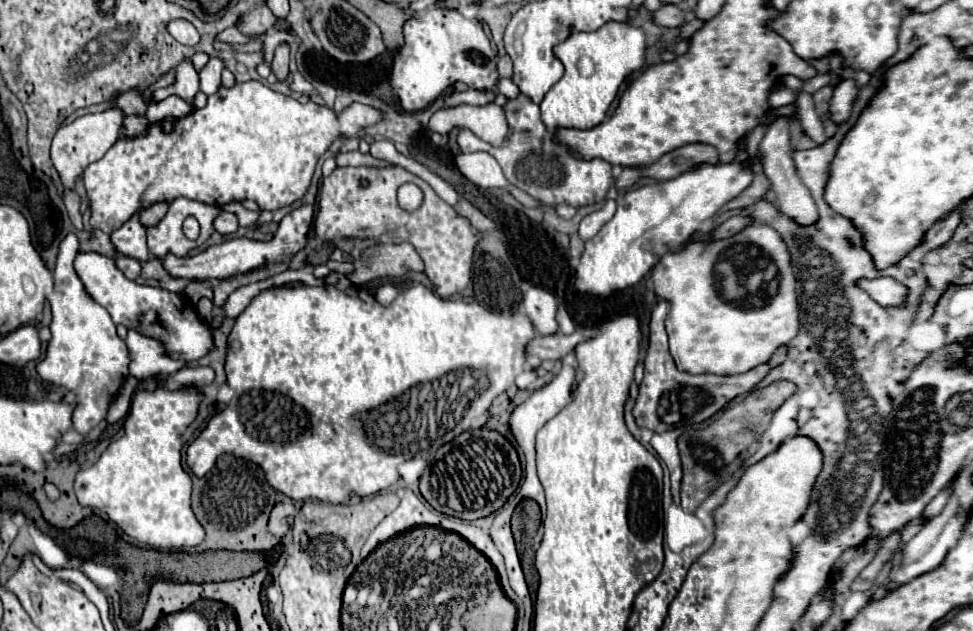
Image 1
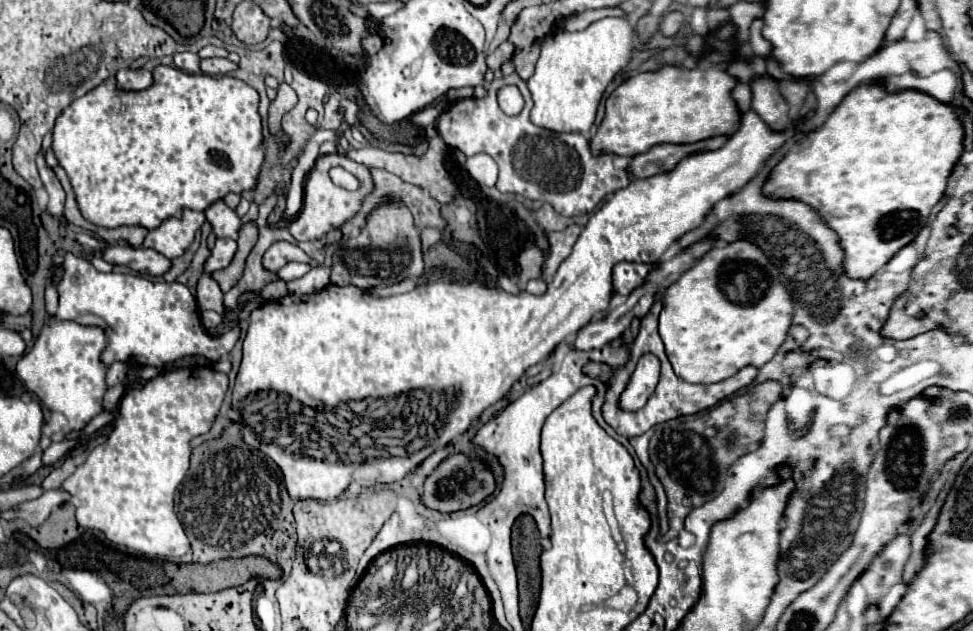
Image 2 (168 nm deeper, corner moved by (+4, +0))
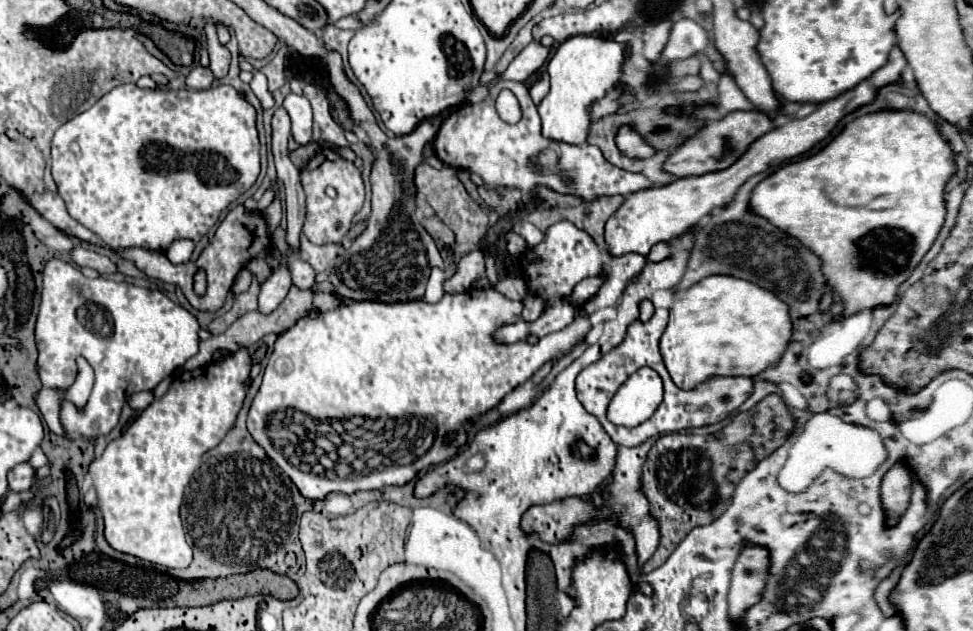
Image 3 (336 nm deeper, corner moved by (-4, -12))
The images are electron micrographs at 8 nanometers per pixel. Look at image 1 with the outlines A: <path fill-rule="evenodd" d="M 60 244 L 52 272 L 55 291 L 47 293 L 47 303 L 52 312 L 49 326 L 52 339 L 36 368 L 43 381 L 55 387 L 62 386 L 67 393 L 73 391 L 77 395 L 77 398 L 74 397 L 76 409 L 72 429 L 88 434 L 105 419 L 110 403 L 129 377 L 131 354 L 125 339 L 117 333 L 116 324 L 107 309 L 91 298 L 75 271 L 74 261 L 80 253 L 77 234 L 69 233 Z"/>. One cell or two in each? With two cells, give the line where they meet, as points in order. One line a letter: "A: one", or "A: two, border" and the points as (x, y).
A: one

